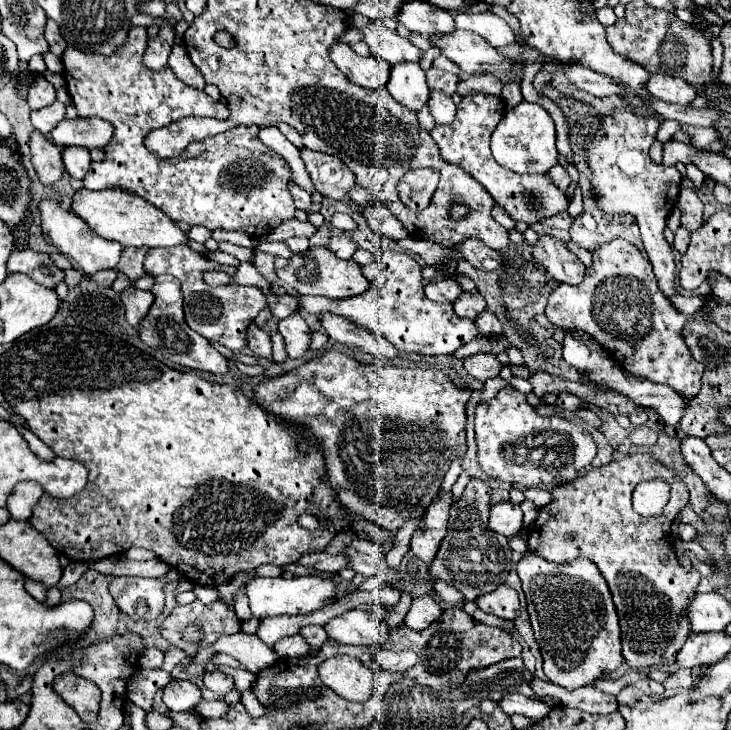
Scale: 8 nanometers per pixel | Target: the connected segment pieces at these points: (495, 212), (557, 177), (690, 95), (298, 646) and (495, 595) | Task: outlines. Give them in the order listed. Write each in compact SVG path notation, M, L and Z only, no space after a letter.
M498 204L492 208L492 218L494 218L498 224L502 224L506 230L512 230L512 228L516 226L516 222L508 216L508 212L504 212L504 208L500 208Z
M558 164L558 166L554 166L552 170L550 170L550 178L558 184L558 188L562 190L562 192L566 192L568 190L568 184L570 184L570 176L568 176L568 172Z
M654 74L648 80L646 86L654 98L664 100L664 102L672 102L672 104L682 104L688 106L694 98L696 98L696 88L690 86L686 80L668 76L668 74Z
M294 634L294 636L288 636L288 638L282 638L276 646L274 646L274 652L280 656L280 658L298 658L298 656L304 656L308 654L308 644L306 640L300 636L300 634Z
M498 586L494 592L476 598L476 602L478 608L482 608L484 612L490 612L504 620L516 620L520 616L518 594L510 586Z

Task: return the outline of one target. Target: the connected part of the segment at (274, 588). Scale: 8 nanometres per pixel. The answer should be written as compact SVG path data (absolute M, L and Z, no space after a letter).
M300 576L300 578L252 578L246 584L246 596L250 600L252 614L262 620L282 614L310 614L326 604L334 602L334 584L328 578L320 576Z

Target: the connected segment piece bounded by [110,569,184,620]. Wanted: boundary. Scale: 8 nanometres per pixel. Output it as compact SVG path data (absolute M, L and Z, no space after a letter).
M176 569L160 578L114 576L110 582L110 594L120 612L134 620L152 620L164 612L164 586L182 579L184 576Z

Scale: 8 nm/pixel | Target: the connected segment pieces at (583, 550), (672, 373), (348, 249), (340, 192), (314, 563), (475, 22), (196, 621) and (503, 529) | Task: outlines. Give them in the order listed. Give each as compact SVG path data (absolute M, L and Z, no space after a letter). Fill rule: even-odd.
M632 454L608 466L592 468L572 484L550 490L552 502L540 508L538 518L528 528L530 552L548 562L564 564L574 558L590 558L608 582L620 628L622 656L630 668L672 664L674 654L690 634L686 604L700 582L696 570L686 572L668 544L670 524L688 504L688 490L674 472L654 462L648 454ZM660 478L670 484L670 500L660 516L644 518L632 510L632 492L644 482Z
M612 240L592 254L594 262L578 286L558 284L550 294L546 316L564 330L582 330L590 334L614 360L634 376L668 384L686 398L700 392L704 364L696 362L684 344L684 324L688 320L708 320L706 309L684 316L660 292L650 260L628 240Z
M334 236L328 244L328 250L336 256L336 258L342 258L342 260L350 260L352 254L356 252L356 242L352 242L348 236Z
M306 146L300 148L300 158L314 182L316 190L332 200L350 200L348 192L356 186L356 178L352 172L336 158L322 152L314 152Z
M320 552L320 554L304 554L296 564L300 566L306 566L306 568L312 568L312 570L318 570L318 572L338 572L342 568L346 568L348 560L342 556L342 554L336 554L336 556L330 556L326 552Z
M454 14L454 22L460 30L470 30L486 38L494 48L502 48L506 44L512 44L514 32L510 26L496 14Z
M216 600L214 604L186 604L176 606L172 614L162 622L162 636L176 648L182 648L188 656L194 656L198 652L196 642L186 642L182 638L182 632L186 626L198 626L202 630L202 642L214 644L224 634L236 634L240 632L240 620L236 618L234 610L230 610L222 600Z
M514 502L494 504L490 508L490 528L502 536L516 536L522 528L522 510Z

